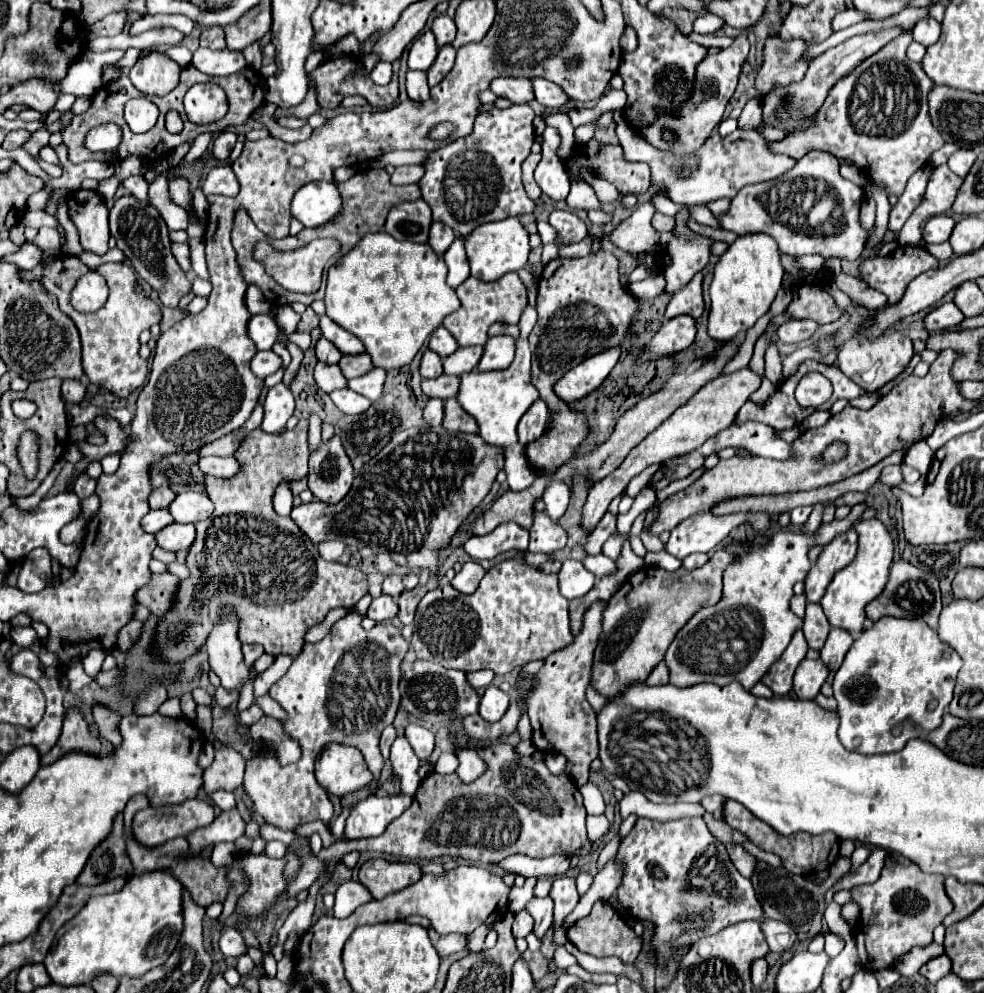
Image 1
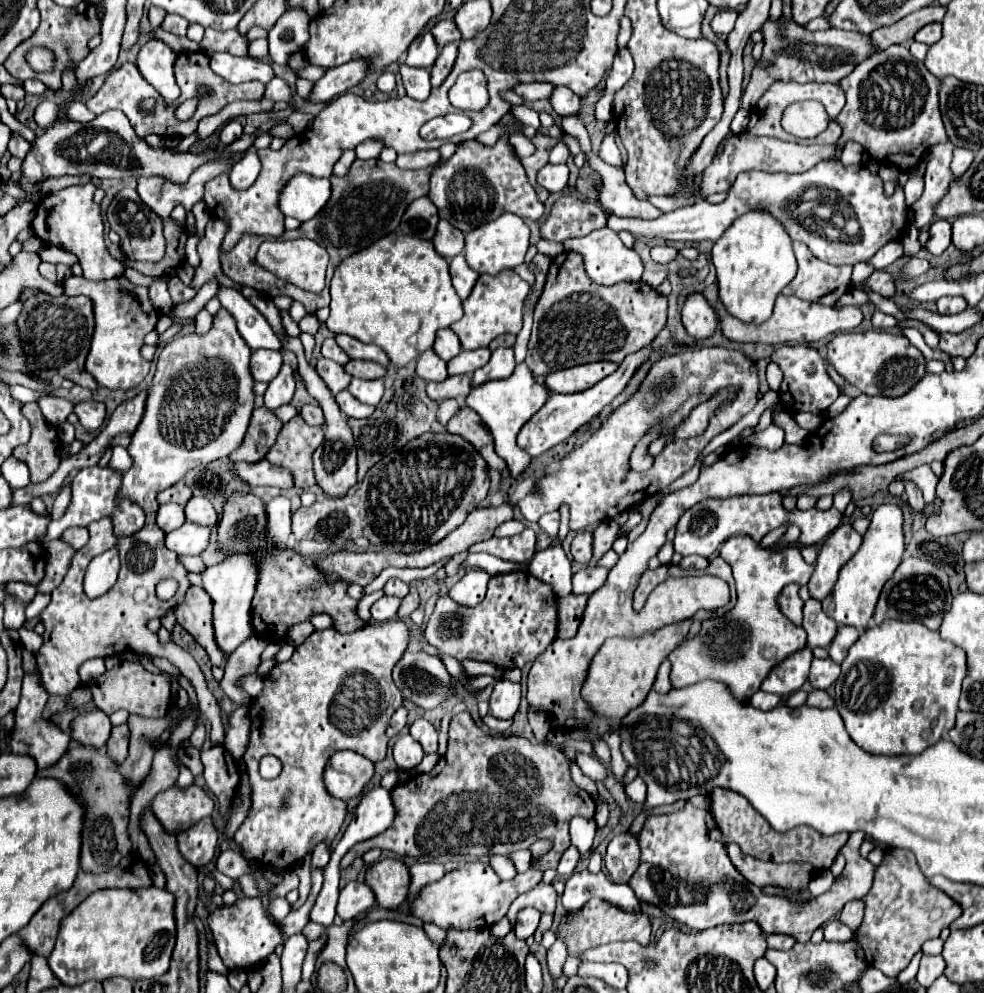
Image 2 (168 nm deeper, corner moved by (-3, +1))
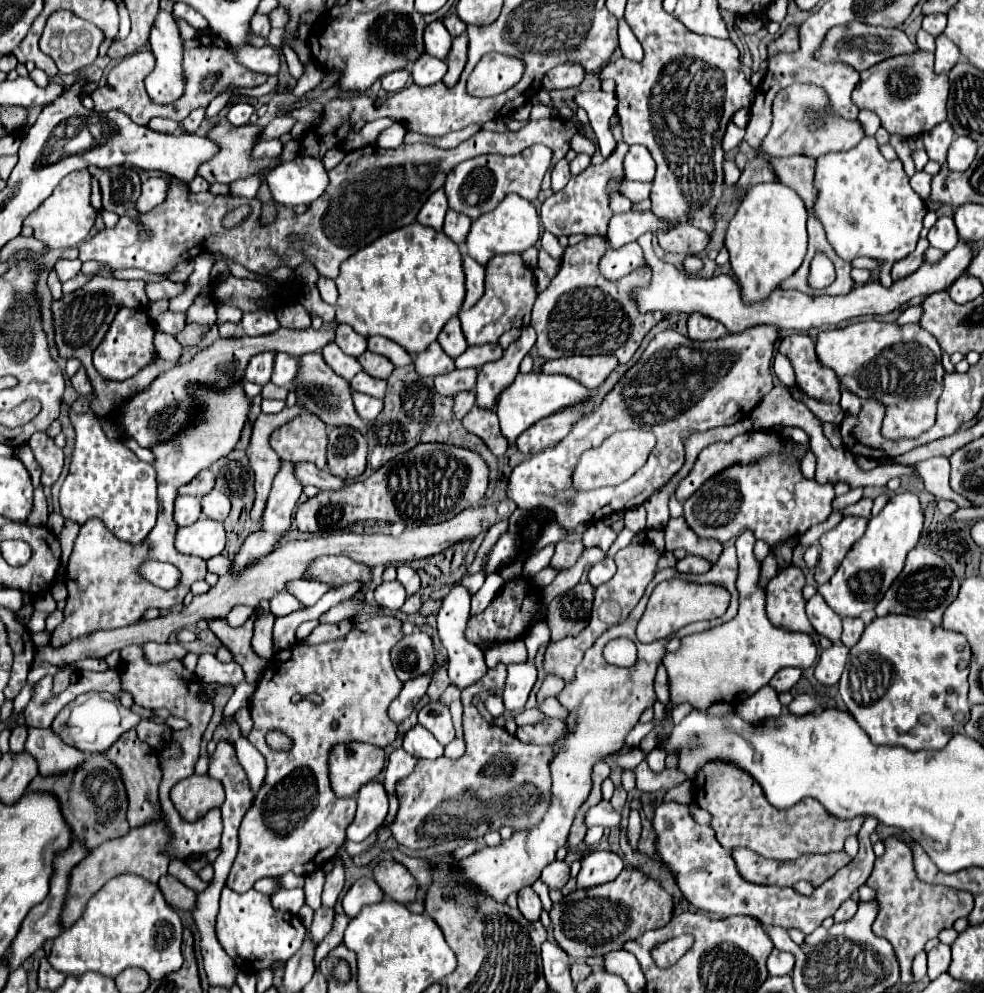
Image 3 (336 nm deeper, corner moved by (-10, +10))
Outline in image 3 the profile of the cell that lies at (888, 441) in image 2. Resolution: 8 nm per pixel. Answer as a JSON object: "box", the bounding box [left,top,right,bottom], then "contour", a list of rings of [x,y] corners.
{"box":[815,320,945,438],"contour":[[[877,320],[855,322],[845,328],[821,330],[815,342],[815,354],[821,366],[835,370],[839,384],[859,398],[873,398],[885,406],[885,436],[887,438],[911,438],[931,428],[935,422],[937,400],[943,392],[945,370],[941,366],[941,348],[937,340],[919,324],[887,324]]]}

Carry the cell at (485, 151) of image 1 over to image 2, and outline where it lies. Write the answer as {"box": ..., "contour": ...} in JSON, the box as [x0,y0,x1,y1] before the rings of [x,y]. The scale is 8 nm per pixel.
{"box":[428,113,544,233],"contour":[[[506,113],[498,125],[506,129],[496,145],[486,147],[476,139],[464,141],[450,159],[432,171],[430,177],[428,199],[438,207],[440,217],[450,221],[462,233],[470,233],[472,229],[498,219],[502,213],[514,213],[522,219],[540,219],[544,215],[544,203],[538,201],[536,191],[528,183],[524,167],[508,141],[508,137],[522,129],[524,123],[520,123],[512,113]]]}

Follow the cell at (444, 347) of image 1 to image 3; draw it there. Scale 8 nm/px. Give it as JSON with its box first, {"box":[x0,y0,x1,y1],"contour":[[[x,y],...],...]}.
{"box":[437,316,467,358],"contour":[[[453,316],[447,326],[443,328],[443,332],[439,334],[437,342],[441,344],[441,348],[451,356],[451,358],[457,358],[459,354],[463,354],[467,350],[467,342],[465,342],[465,336],[463,336],[463,330],[461,330],[461,322],[457,316]]]}

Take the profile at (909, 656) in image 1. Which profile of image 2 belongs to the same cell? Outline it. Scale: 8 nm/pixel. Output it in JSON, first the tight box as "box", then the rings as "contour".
{"box":[834,619,966,755],"contour":[[[886,619],[868,629],[842,663],[842,673],[834,683],[836,709],[840,711],[852,741],[874,755],[916,755],[934,745],[952,727],[958,711],[960,685],[966,675],[966,655],[960,647],[944,641],[938,631],[930,631],[916,621]]]}

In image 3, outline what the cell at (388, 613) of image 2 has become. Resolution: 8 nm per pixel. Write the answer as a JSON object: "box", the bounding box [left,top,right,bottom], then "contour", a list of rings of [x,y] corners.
{"box":[375,580,407,610],"contour":[[[397,580],[383,582],[381,586],[375,588],[375,602],[387,610],[399,610],[405,598],[407,598],[405,588]]]}

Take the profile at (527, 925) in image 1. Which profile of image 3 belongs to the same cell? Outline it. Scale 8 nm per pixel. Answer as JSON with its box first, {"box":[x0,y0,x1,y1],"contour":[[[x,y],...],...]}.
{"box":[517,886,543,922],"contour":[[[525,886],[523,890],[519,890],[519,894],[517,894],[517,906],[519,906],[519,910],[523,912],[525,918],[531,918],[531,922],[539,920],[539,914],[543,910],[541,900],[539,900],[537,892],[531,886]]]}

